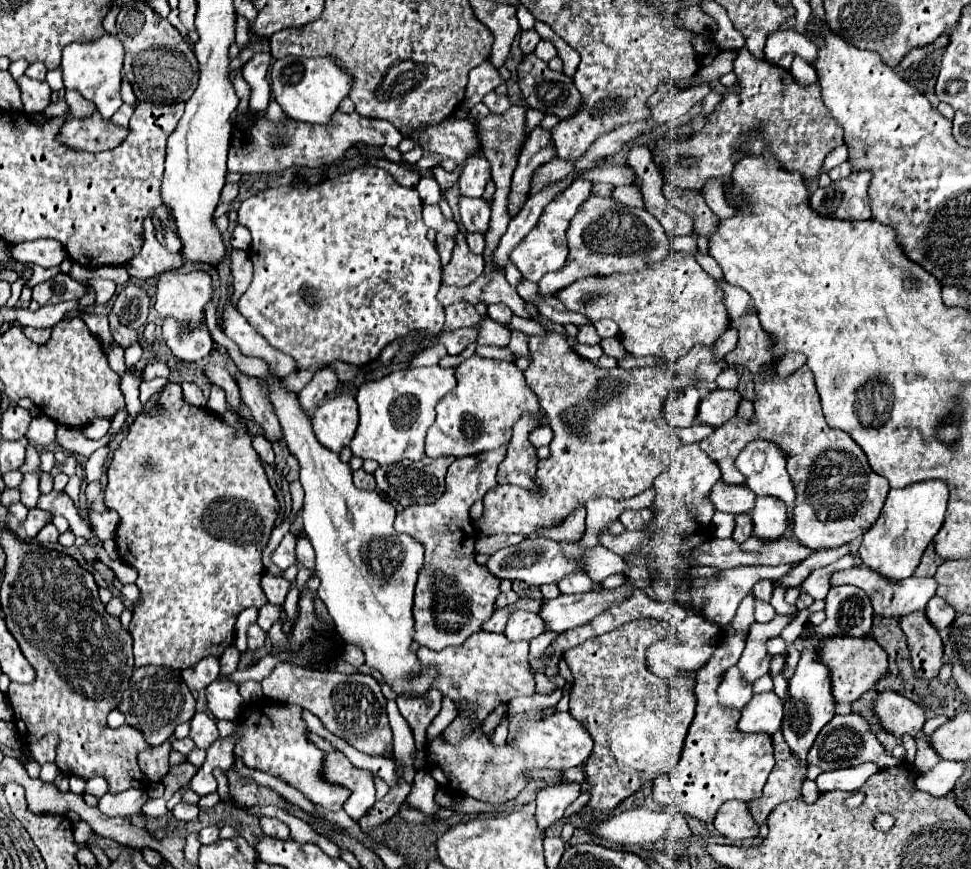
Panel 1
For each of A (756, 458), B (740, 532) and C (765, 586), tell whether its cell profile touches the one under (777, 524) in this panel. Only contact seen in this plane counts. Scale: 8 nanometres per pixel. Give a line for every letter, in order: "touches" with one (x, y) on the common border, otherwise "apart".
A: touches (780, 500)
B: touches (752, 524)
C: apart

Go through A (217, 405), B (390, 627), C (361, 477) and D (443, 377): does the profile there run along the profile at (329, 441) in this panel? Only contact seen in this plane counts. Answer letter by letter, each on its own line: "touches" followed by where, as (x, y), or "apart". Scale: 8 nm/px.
A: apart
B: touches (320, 442)
C: apart
D: touches (358, 421)

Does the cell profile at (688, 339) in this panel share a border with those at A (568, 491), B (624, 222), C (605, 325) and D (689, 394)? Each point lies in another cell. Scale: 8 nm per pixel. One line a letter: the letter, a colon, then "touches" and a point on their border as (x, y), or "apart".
A: touches (690, 350)
B: touches (612, 273)
C: touches (610, 320)
D: apart

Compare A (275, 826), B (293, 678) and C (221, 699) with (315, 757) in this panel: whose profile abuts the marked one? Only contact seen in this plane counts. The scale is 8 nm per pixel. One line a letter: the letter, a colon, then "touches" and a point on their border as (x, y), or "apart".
A: apart
B: touches (285, 701)
C: touches (234, 719)

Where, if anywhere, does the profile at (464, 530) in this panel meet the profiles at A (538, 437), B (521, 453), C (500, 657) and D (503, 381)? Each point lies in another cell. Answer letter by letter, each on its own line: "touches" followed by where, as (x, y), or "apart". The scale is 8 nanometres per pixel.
A: apart
B: touches (499, 464)
C: touches (450, 646)
D: touches (481, 452)

